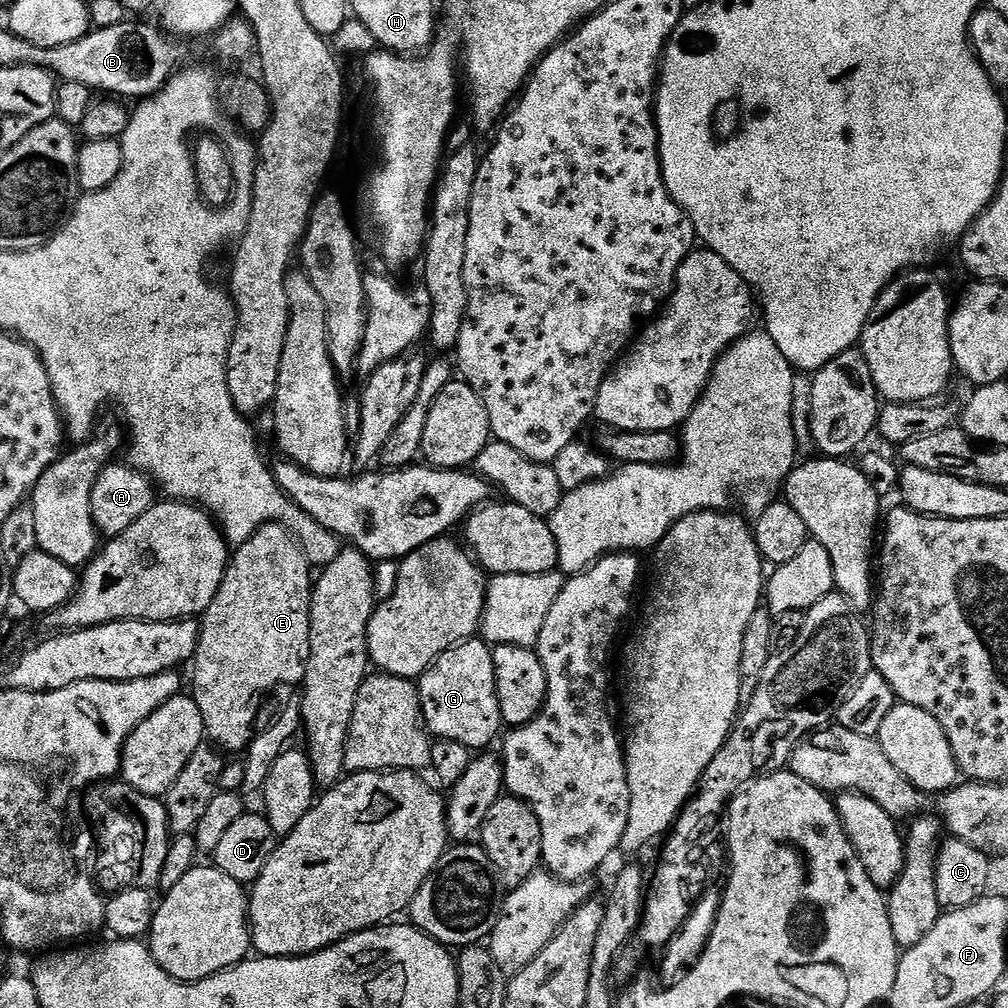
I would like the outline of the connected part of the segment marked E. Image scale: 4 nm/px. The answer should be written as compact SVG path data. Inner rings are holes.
M263 524L246 543L231 553L222 586L218 586L214 602L210 602L199 621L200 637L196 643L196 653L190 661L192 701L198 710L202 710L207 739L225 753L240 754L247 749L257 727L260 703L267 692L274 691L279 684L299 685L303 681L304 667L310 658L313 587L314 572L304 549L300 547L300 541L294 539L292 533L281 524Z

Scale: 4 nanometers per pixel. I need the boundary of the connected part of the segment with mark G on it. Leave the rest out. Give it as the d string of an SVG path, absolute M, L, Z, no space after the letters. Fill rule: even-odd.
M483 639L464 640L445 650L419 677L418 687L424 725L433 737L462 742L462 746L473 750L484 750L496 735L501 735L494 658L492 648Z

